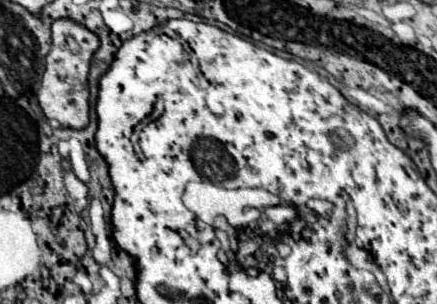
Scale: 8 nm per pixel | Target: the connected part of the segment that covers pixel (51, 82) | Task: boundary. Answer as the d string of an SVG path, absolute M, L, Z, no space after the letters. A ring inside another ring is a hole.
M66 18L52 24L52 50L46 56L46 72L38 90L38 102L50 122L74 130L82 130L88 126L88 72L90 60L98 48L100 38L80 22Z

